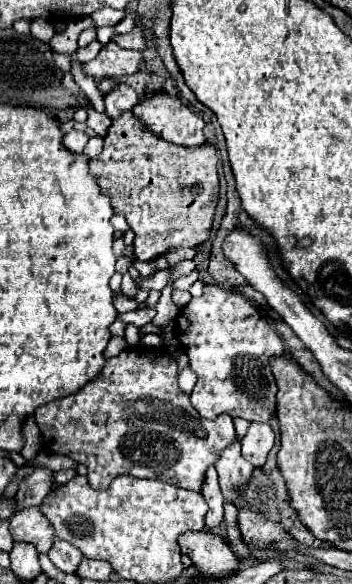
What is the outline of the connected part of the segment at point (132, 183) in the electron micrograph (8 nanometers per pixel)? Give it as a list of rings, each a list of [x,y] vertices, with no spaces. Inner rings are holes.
[[[127,111],[111,121],[103,151],[89,161],[89,169],[111,197],[115,213],[125,215],[135,233],[135,259],[151,261],[171,247],[197,247],[207,241],[219,201],[217,161],[211,143],[197,149],[173,145],[145,129],[139,117]]]

